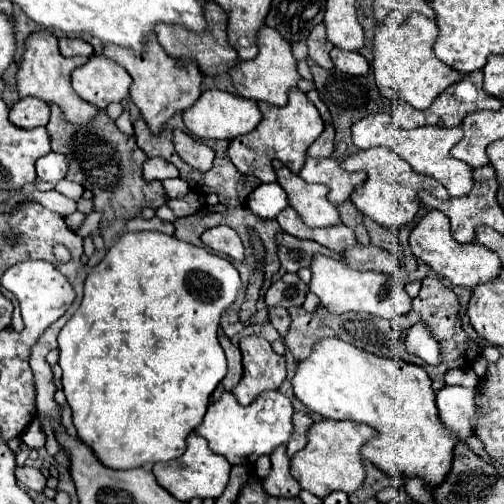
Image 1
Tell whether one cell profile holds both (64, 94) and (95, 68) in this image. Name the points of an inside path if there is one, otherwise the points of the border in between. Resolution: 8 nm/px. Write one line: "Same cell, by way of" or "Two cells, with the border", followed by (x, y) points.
Two cells, with the border (89, 58), (85, 65), (72, 71), (71, 84), (74, 91), (84, 101), (95, 105), (101, 110)

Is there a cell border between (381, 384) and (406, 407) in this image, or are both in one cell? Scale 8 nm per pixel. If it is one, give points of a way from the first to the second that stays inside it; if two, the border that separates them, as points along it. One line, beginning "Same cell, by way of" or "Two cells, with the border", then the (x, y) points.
Same cell, by way of (409, 401)

